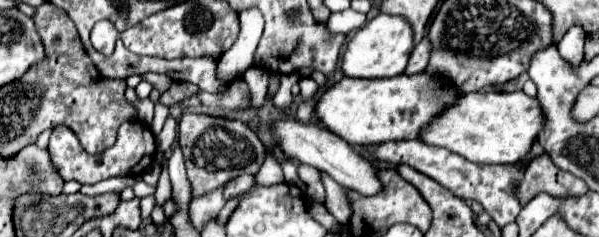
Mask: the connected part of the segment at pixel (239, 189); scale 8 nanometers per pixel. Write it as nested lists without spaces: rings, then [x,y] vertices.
[[[242,174],[242,176],[238,176],[238,178],[234,178],[230,184],[228,184],[228,188],[226,188],[226,198],[232,198],[232,196],[238,196],[238,194],[242,194],[242,192],[246,192],[252,184],[254,184],[254,176],[250,176],[250,174]]]

